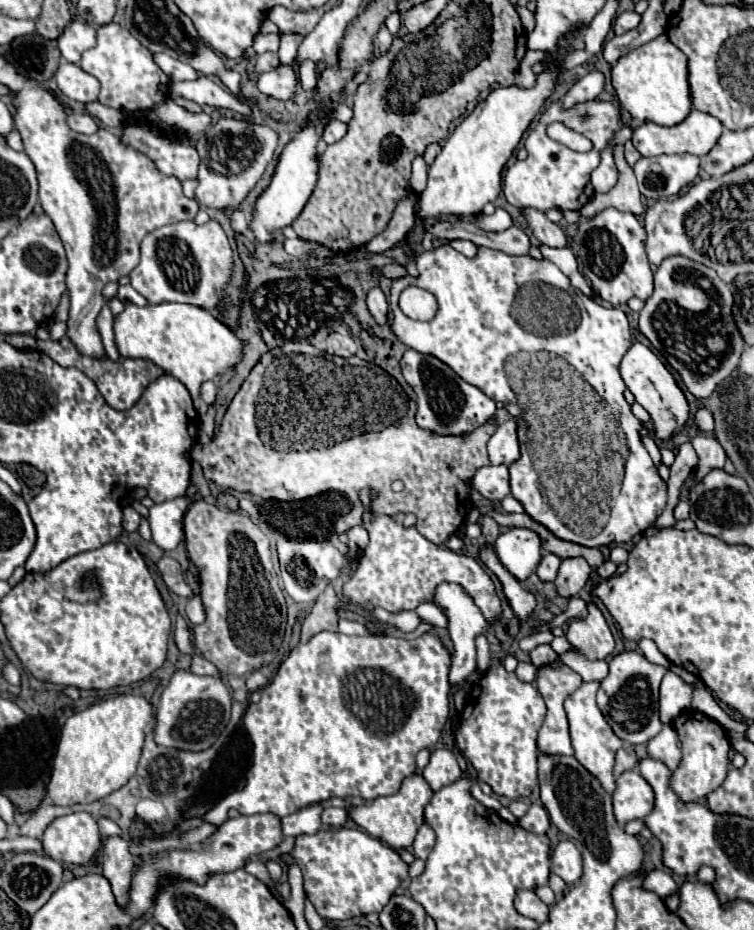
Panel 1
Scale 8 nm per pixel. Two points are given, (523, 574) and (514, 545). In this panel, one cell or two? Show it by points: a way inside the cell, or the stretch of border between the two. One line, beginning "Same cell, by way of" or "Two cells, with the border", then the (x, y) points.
Same cell, by way of (514, 558)

